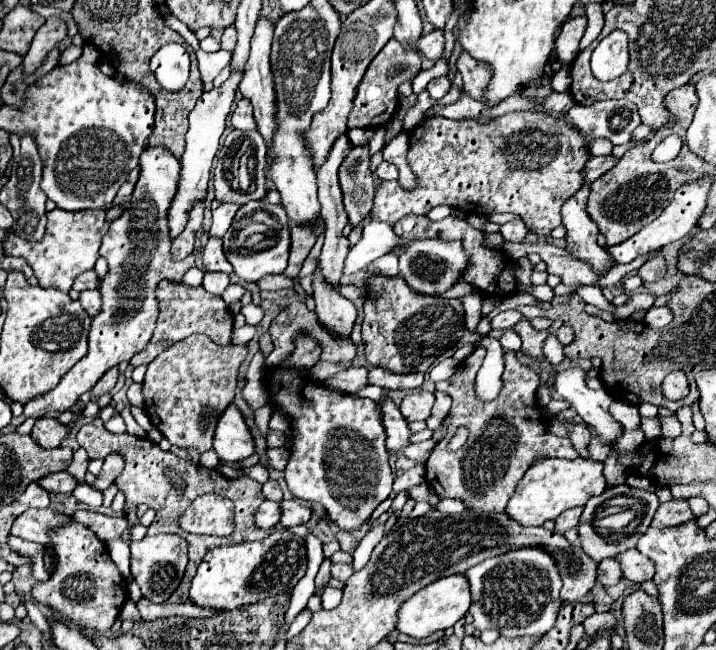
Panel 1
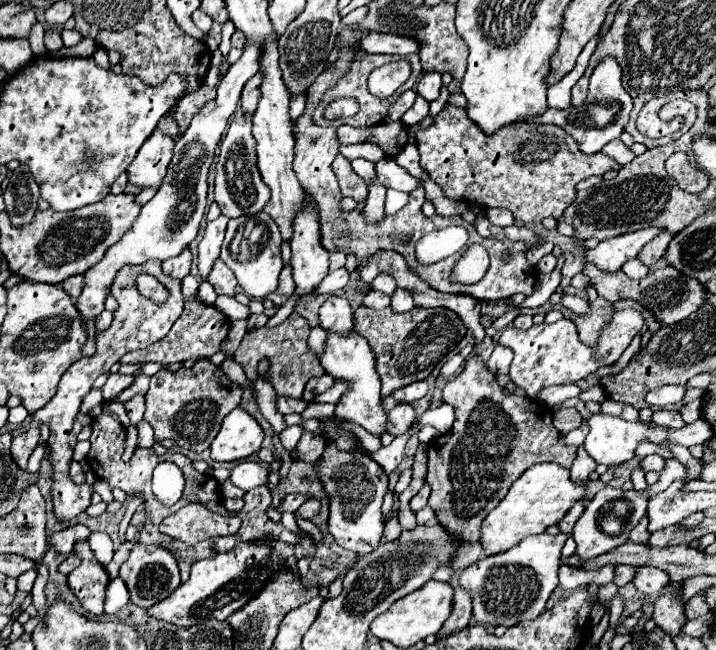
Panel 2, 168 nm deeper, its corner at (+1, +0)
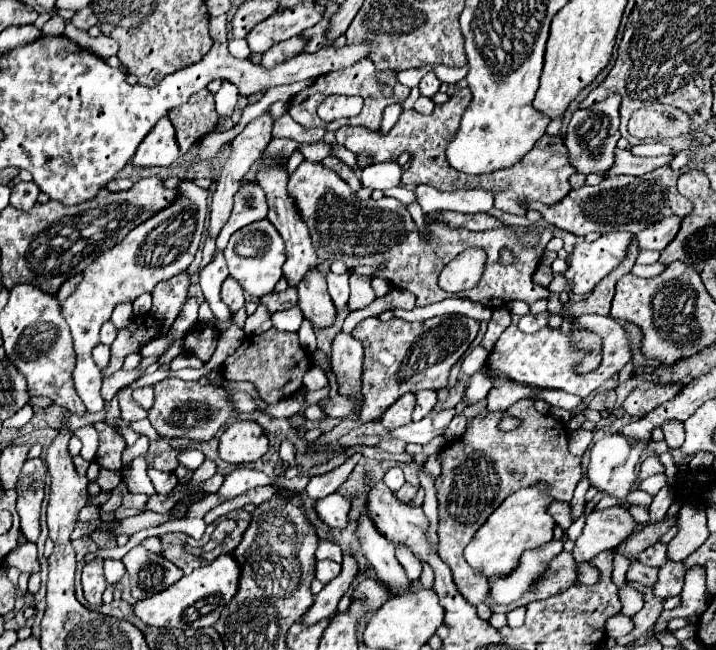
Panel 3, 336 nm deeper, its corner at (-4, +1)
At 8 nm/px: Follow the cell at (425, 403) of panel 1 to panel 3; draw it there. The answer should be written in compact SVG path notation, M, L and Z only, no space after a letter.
M405 394L405 396L401 396L401 398L383 414L381 424L383 424L387 430L405 426L405 424L411 422L413 408L415 408L415 394Z

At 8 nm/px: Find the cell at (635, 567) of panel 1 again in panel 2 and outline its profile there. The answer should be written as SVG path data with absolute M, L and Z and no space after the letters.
M636 567L636 575L634 575L632 583L642 593L660 595L666 589L666 585L670 583L670 577L666 571L656 569L656 567Z

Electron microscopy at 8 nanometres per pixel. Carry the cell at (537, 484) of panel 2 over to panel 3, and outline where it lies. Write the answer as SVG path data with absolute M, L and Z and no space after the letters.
M531 486L529 490L517 490L509 498L501 502L501 506L487 518L487 522L475 532L473 540L465 548L465 560L469 566L485 576L491 578L505 578L509 576L517 566L519 558L525 550L539 548L553 540L553 518L547 514L551 498L541 490L541 486Z

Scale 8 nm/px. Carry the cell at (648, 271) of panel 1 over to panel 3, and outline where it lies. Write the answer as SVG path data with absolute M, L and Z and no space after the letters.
M667 216L661 222L655 222L653 226L647 226L645 230L641 230L635 238L639 242L641 250L663 250L667 246L667 242L671 242L675 238L675 234L679 232L681 226L681 218L679 216Z

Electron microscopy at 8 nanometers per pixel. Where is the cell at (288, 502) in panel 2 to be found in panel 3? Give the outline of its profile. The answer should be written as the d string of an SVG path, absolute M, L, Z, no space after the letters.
M353 456L351 460L347 460L343 466L339 466L337 470L329 472L329 474L323 474L323 476L313 476L307 484L307 494L309 498L313 500L319 500L319 498L325 498L333 492L337 492L337 488L347 480L347 476L351 474L351 470L355 468L355 464L359 462L359 456Z

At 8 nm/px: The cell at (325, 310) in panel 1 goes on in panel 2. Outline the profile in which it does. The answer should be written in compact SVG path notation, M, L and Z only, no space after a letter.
M326 331L326 343L324 343L324 351L320 357L322 367L326 369L326 373L330 373L336 379L346 379L352 381L352 389L336 403L336 415L340 419L352 421L360 427L364 427L368 433L380 437L386 433L386 425L388 425L388 411L384 411L384 401L380 397L380 379L378 373L374 369L374 353L368 345L368 341L358 333L358 331L350 331L346 335L336 333L336 331Z

